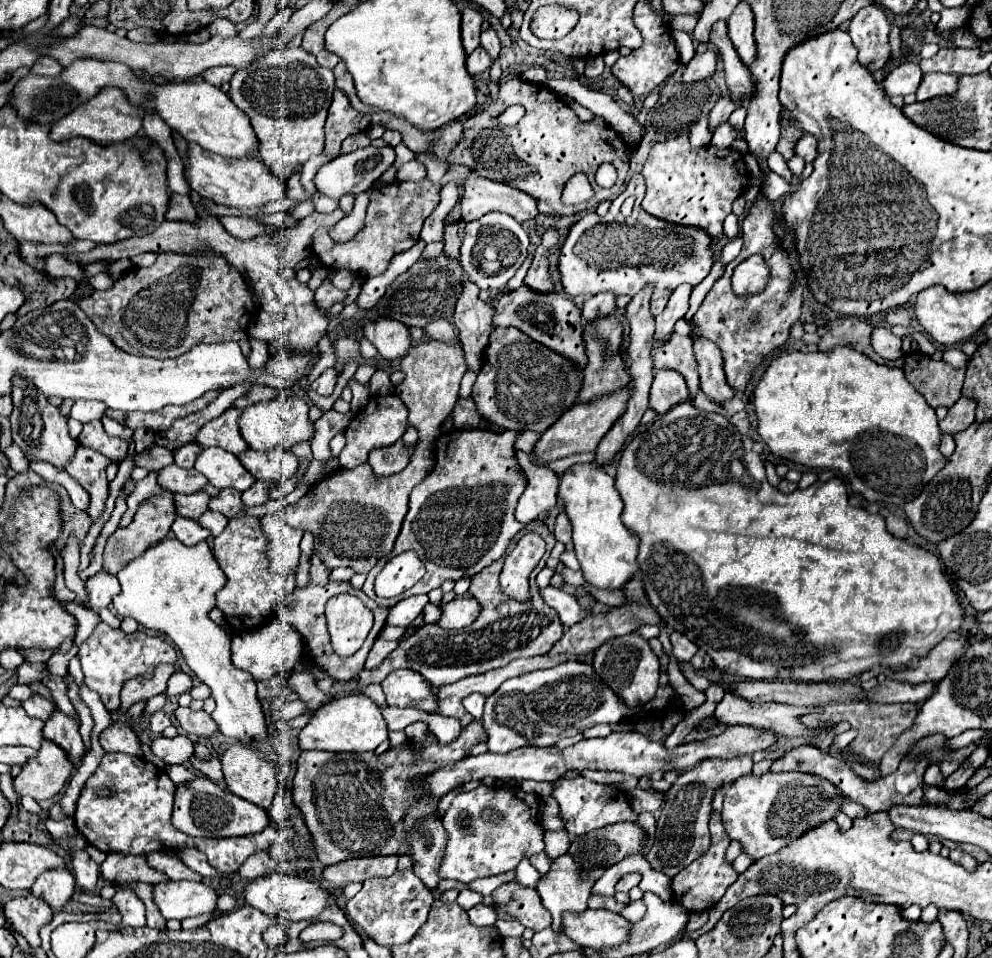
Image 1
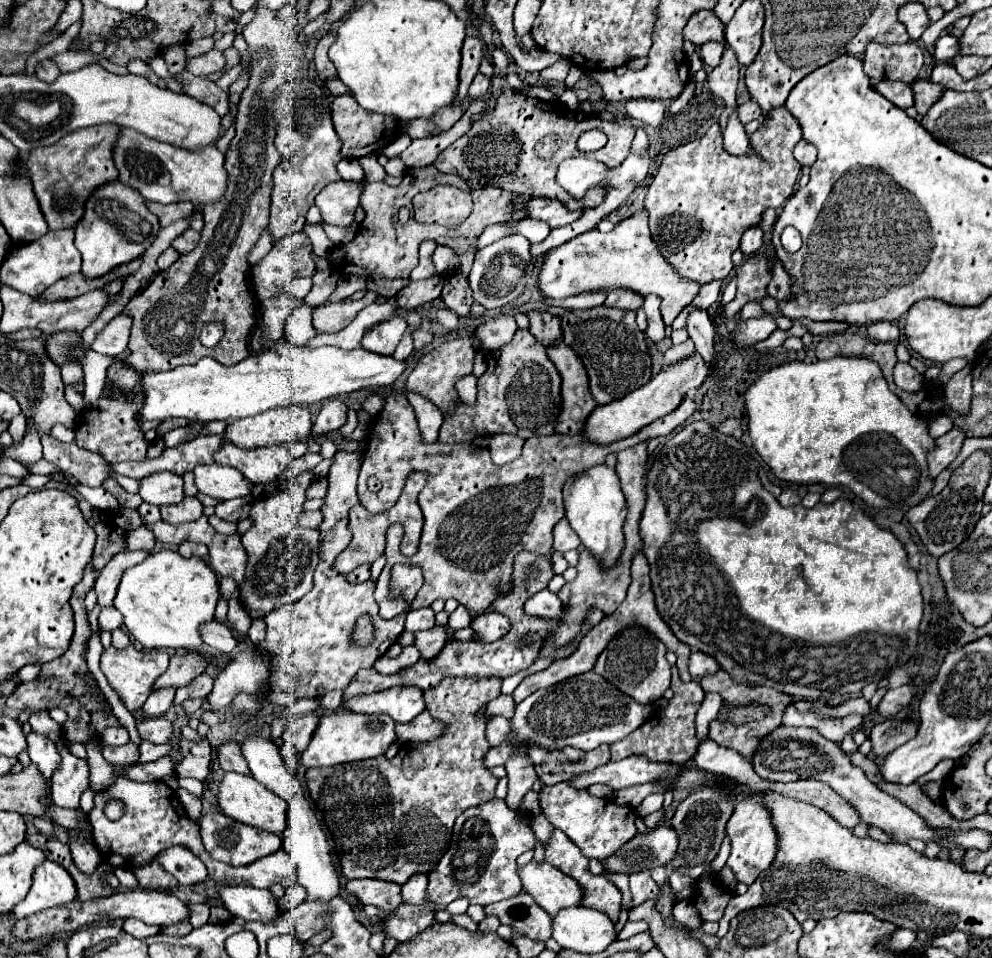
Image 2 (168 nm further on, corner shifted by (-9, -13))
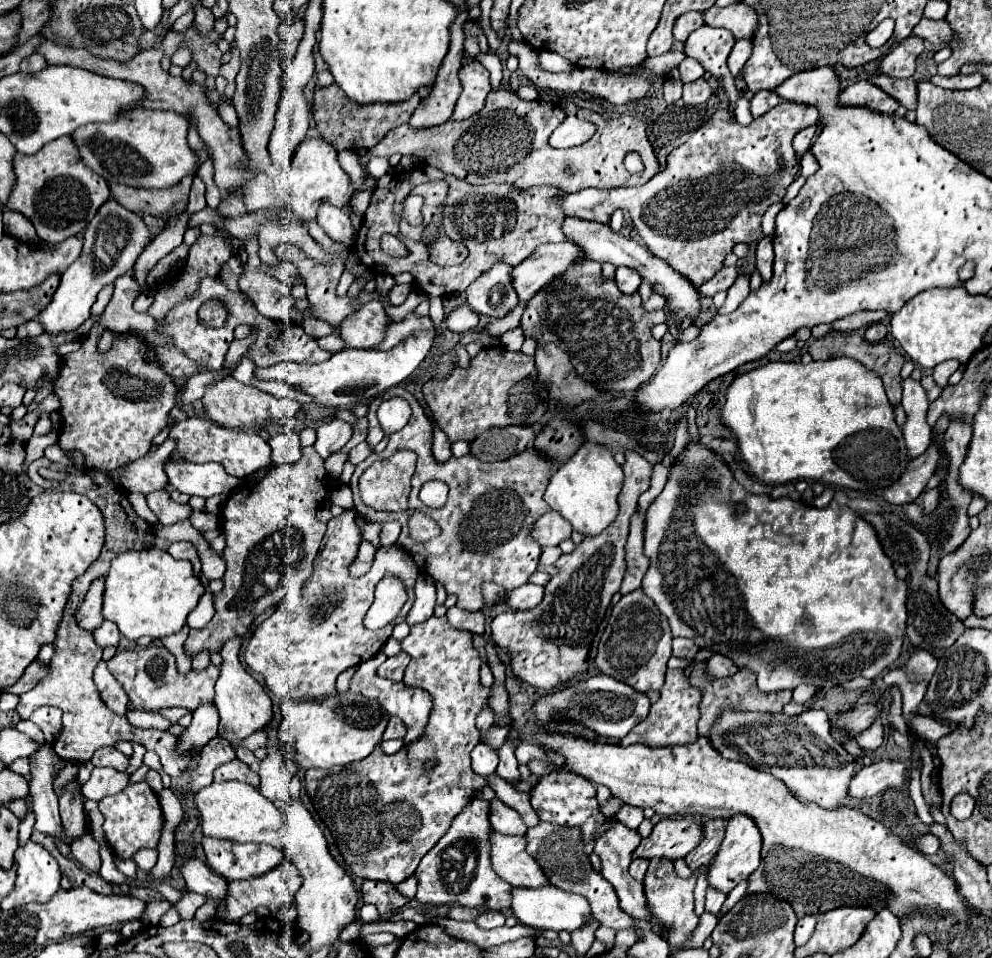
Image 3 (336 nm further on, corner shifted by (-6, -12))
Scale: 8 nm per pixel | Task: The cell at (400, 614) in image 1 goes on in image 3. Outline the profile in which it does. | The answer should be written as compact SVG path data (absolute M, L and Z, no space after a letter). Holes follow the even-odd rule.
M422 573L418 575L414 583L414 593L416 593L416 601L406 617L408 625L416 625L432 617L434 605L436 605L436 585L428 575L422 575Z

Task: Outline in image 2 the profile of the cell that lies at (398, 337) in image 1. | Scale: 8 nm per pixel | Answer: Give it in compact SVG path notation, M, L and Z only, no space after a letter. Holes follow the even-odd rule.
M393 316L377 326L373 326L361 340L361 346L369 352L381 354L381 356L391 356L401 340L401 336L407 330L407 322L401 316Z

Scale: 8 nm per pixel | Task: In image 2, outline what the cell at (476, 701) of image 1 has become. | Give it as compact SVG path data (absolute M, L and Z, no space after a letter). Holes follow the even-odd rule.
M493 714L493 716L487 716L487 728L485 728L485 734L487 734L487 740L491 746L499 746L503 740L507 740L509 736L509 720L505 716L499 716L499 714Z

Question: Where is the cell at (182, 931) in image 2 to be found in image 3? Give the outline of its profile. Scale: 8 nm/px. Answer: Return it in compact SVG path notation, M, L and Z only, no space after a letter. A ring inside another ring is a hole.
M186 893L178 903L176 903L176 909L180 911L180 919L181 920L190 920L194 917L194 913L196 913L196 909L202 905L206 901L206 897L202 897L202 895L198 895L198 893Z

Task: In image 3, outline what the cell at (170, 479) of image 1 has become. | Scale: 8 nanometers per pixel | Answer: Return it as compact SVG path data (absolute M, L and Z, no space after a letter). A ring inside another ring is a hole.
M166 439L156 451L146 453L146 457L140 457L136 461L130 461L118 469L122 487L126 491L136 493L152 493L156 489L166 489L166 473L164 463L170 457L174 449L174 439Z

